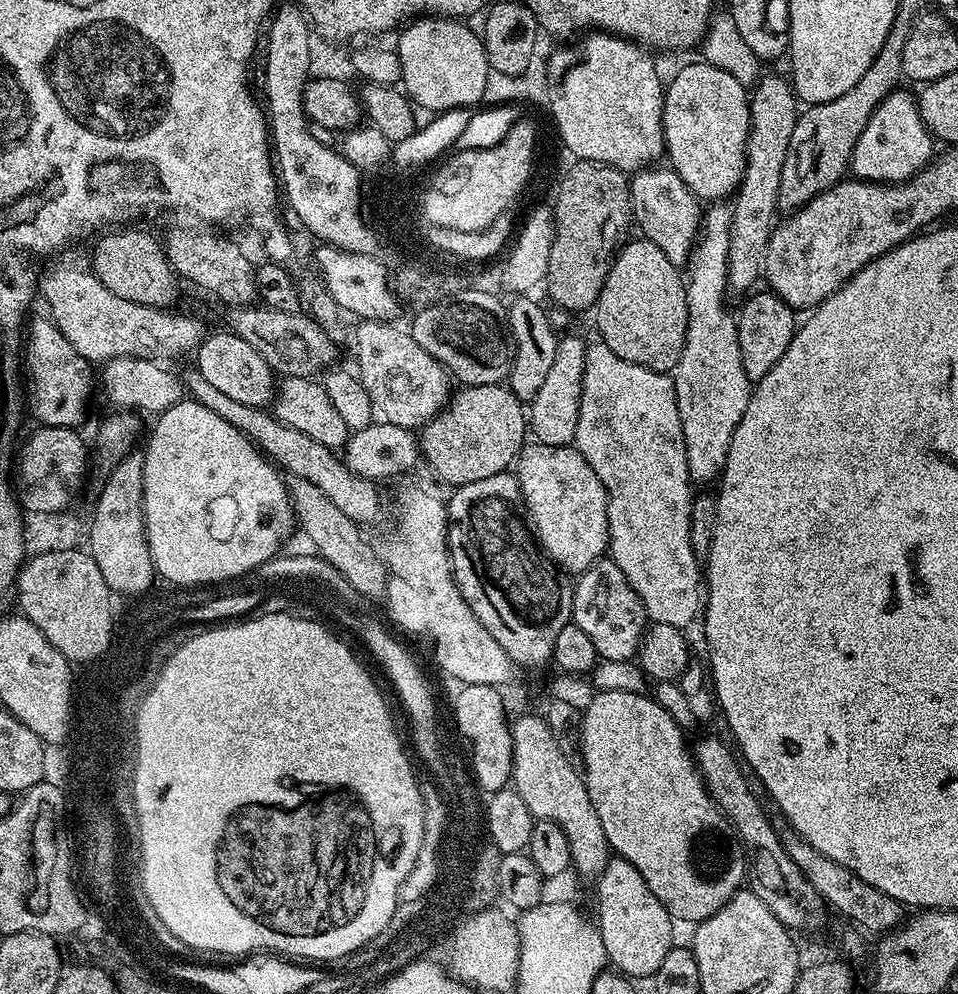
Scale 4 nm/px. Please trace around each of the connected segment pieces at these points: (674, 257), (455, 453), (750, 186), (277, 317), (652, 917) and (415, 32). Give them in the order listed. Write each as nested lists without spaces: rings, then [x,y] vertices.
[[[660,167],[642,168],[631,177],[632,219],[635,227],[640,227],[639,235],[643,239],[654,242],[670,262],[684,266],[689,263],[702,232],[702,204],[672,167]]]
[[[502,384],[474,387],[467,385],[455,391],[443,411],[424,425],[419,435],[421,455],[433,470],[451,486],[469,484],[507,471],[520,455],[528,438],[527,413],[523,403],[512,390]]]
[[[763,75],[753,87],[749,99],[751,130],[748,132],[747,166],[743,182],[732,204],[730,254],[728,255],[728,287],[733,292],[747,293],[761,277],[769,238],[778,214],[778,191],[782,167],[786,162],[790,137],[800,110],[791,83],[784,77]]]
[[[236,306],[228,316],[227,331],[234,333],[242,342],[250,342],[272,368],[273,373],[285,376],[315,377],[333,367],[336,360],[336,344],[331,335],[307,314],[273,312],[263,306]]]
[[[613,855],[609,859],[595,884],[596,912],[600,915],[598,927],[611,967],[629,978],[655,977],[658,966],[662,966],[662,958],[674,947],[672,915],[654,898],[654,890],[646,886],[646,878],[621,856]]]
[[[421,15],[409,24],[399,29],[398,51],[402,88],[413,105],[429,108],[432,114],[479,105],[490,77],[481,33],[467,28],[463,19],[442,15]]]

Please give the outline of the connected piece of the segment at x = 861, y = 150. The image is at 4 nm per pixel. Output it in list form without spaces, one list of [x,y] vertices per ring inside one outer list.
[[[905,90],[891,92],[878,110],[866,122],[862,138],[854,146],[850,172],[855,179],[870,180],[874,184],[900,184],[917,176],[934,159],[934,137],[924,124],[924,114],[915,95]]]

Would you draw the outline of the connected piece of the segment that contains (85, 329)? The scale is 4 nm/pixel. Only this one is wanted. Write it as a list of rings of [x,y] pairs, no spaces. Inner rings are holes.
[[[64,264],[53,272],[43,273],[42,300],[48,303],[50,319],[66,342],[89,362],[107,362],[119,356],[155,358],[168,362],[171,356],[195,353],[209,335],[202,321],[194,316],[175,316],[175,311],[142,306],[126,298],[118,298],[114,290],[106,290],[91,270],[83,272],[72,264]]]

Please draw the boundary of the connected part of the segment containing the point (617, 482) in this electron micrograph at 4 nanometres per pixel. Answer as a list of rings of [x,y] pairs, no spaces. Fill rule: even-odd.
[[[603,342],[588,344],[586,350],[586,362],[584,363],[584,373],[582,374],[582,398],[580,399],[580,409],[578,410],[578,422],[580,428],[576,431],[574,441],[575,448],[590,462],[590,470],[598,474],[602,486],[608,495],[608,548],[610,558],[626,574],[626,582],[634,586],[638,598],[644,607],[645,617],[651,623],[674,626],[681,630],[687,629],[687,624],[692,619],[699,617],[702,612],[702,564],[696,559],[694,550],[690,546],[690,510],[692,509],[692,497],[694,495],[693,485],[688,478],[688,463],[686,462],[686,442],[682,434],[682,418],[678,414],[678,398],[676,397],[676,382],[669,373],[655,372],[646,366],[638,366],[634,362],[626,362],[610,350]]]

